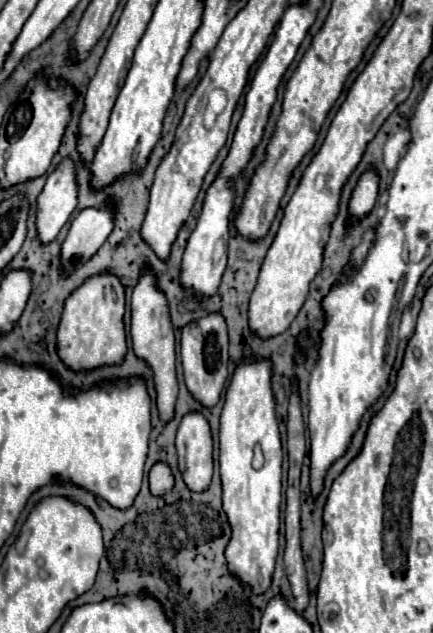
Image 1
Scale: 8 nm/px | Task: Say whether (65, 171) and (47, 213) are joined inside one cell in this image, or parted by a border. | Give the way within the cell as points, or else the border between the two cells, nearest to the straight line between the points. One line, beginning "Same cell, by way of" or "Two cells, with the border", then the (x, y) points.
Same cell, by way of (52, 201)

